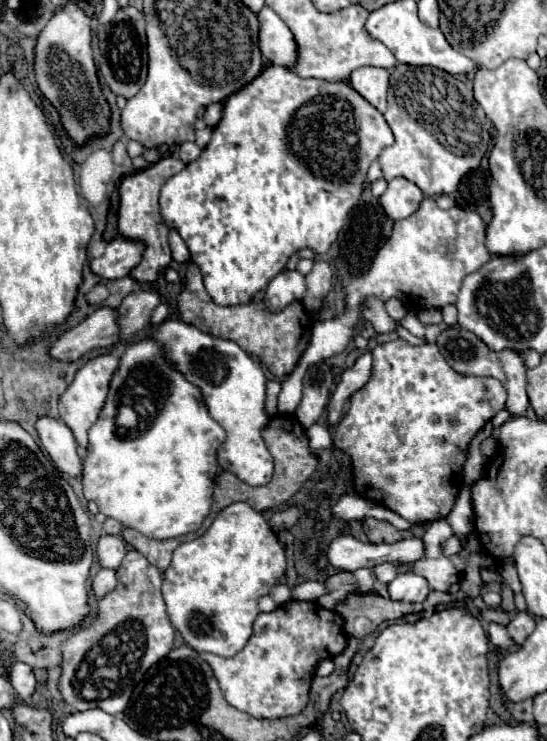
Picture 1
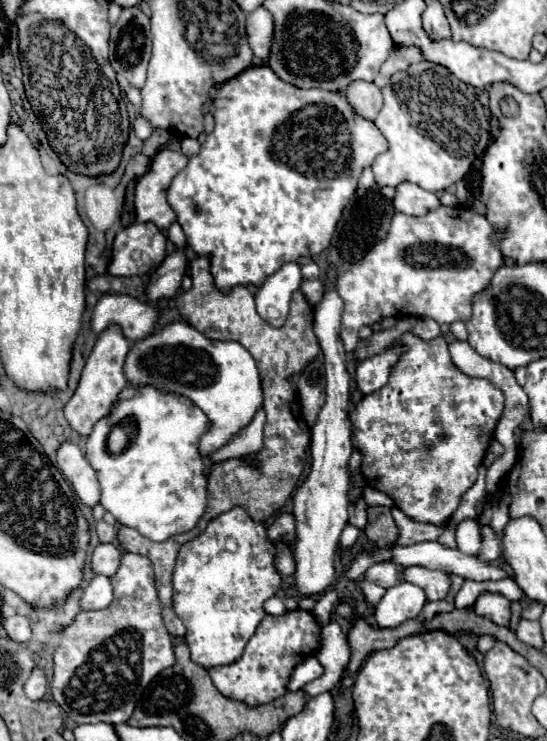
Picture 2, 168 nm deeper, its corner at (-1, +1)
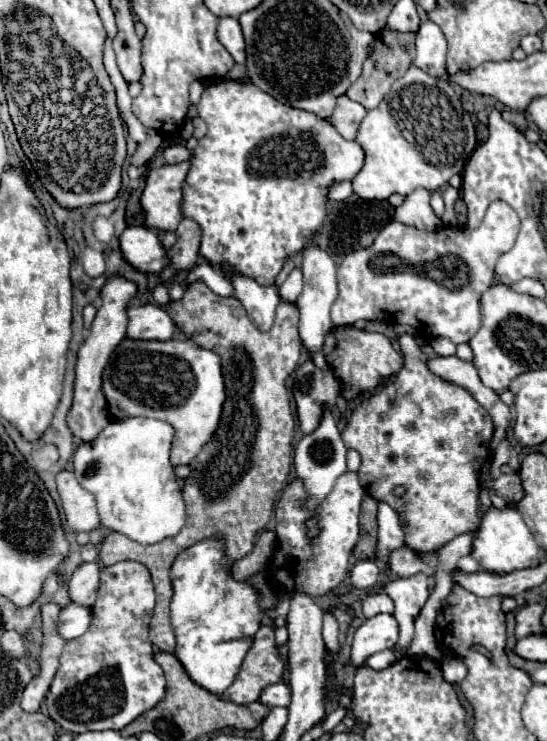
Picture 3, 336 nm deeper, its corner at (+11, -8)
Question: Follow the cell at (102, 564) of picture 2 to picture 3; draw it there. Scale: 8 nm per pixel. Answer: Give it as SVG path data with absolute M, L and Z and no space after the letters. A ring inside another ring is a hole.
M84 562L76 568L74 576L70 578L70 598L78 604L92 606L100 586L100 564L98 562Z

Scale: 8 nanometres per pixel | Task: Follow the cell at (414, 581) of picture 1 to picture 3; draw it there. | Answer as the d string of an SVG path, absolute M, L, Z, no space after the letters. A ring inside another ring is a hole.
M376 614L366 618L362 626L354 632L352 642L352 664L362 666L368 656L382 652L386 648L394 648L398 642L398 622L394 614Z

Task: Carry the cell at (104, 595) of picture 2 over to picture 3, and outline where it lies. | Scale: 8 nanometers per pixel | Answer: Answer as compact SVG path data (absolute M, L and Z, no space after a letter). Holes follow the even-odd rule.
M70 602L68 606L64 606L60 610L60 618L58 618L58 632L62 638L70 640L76 636L82 636L88 626L92 622L92 608Z

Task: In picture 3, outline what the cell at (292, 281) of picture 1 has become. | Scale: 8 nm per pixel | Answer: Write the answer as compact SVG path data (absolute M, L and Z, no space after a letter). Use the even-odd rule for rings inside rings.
M226 276L226 278L234 286L234 298L242 302L242 306L248 312L248 318L256 324L258 330L268 332L274 324L276 306L282 302L278 288L274 284L260 286L246 276Z

